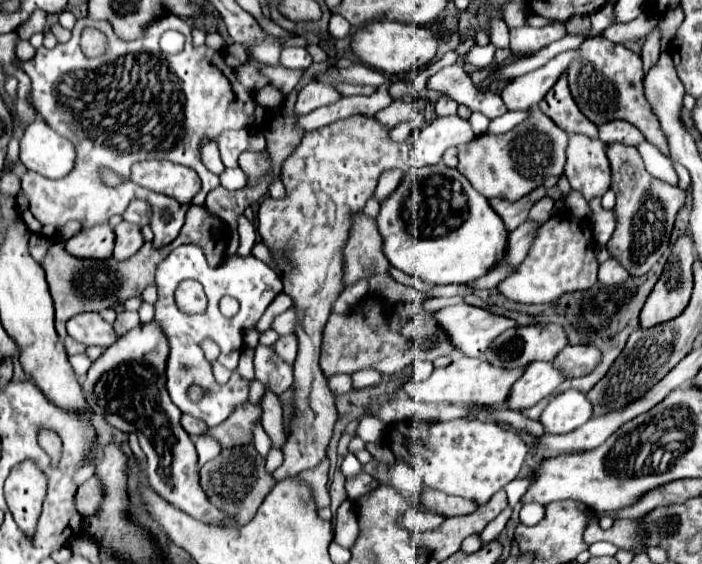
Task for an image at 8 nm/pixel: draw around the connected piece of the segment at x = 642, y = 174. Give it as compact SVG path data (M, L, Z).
M609 144L607 158L611 162L611 172L613 172L611 190L617 194L617 204L615 204L617 228L611 240L607 242L607 250L611 258L617 258L617 262L621 262L621 266L625 266L625 270L631 276L643 276L669 248L669 236L673 230L675 216L685 202L685 192L677 186L653 178L645 170L643 160L637 148L633 146Z

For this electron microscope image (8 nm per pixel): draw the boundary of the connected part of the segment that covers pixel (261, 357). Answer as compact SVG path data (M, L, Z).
M269 346L255 348L255 378L275 394L285 392L293 386L293 366L285 364Z

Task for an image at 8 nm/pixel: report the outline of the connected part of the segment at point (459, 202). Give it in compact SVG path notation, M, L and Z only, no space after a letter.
M445 164L409 170L377 214L383 254L393 268L431 284L465 284L497 266L507 250L507 230L489 202Z

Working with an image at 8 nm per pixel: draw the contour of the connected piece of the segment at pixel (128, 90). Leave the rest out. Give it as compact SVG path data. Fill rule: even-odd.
M165 16L159 18L157 22L153 22L153 26L149 26L149 30L145 30L145 36L139 40L121 40L115 36L113 26L109 26L109 22L105 20L91 20L91 18L81 18L77 20L75 28L73 28L73 38L67 44L57 44L53 50L47 50L45 46L41 46L35 54L35 58L23 62L23 60L15 60L13 66L21 68L23 72L27 72L27 76L31 78L31 106L35 106L37 114L57 132L63 132L65 138L77 142L77 158L75 158L75 168L59 180L49 180L39 176L37 172L25 172L25 176L21 178L21 190L17 194L17 206L19 206L19 214L21 218L29 220L29 230L31 232L39 232L39 234L47 234L53 236L65 222L69 220L77 220L81 222L85 228L89 226L97 226L101 222L107 222L109 216L113 214L123 214L129 206L129 198L137 198L137 200L145 200L151 206L151 230L155 234L153 238L153 246L161 248L167 246L169 242L173 242L183 226L185 220L185 212L187 212L187 204L179 204L175 198L151 192L147 188L137 186L135 182L131 182L131 166L135 162L141 160L169 160L169 162L177 162L183 166L189 166L193 170L197 170L203 188L201 192L193 198L193 204L205 204L205 196L219 186L219 178L217 174L209 172L201 160L199 160L199 142L201 136L209 136L211 140L215 140L219 136L219 132L227 130L227 128L261 128L263 120L265 120L265 110L263 106L259 106L253 98L253 92L249 88L245 88L237 78L235 72L225 64L223 58L219 58L219 52L213 52L211 48L207 48L205 44L201 48L193 48L191 44L191 26L177 18L177 16ZM81 24L89 24L99 28L101 32L107 32L109 38L109 50L105 56L99 58L87 58L81 48L79 48L79 34L81 34ZM167 30L179 30L185 34L185 48L179 54L165 54L159 48L159 38L163 32ZM101 168L109 168L111 172L115 172L123 182L115 188L107 186L101 178ZM163 208L169 208L173 214L171 222L163 222L161 212Z

